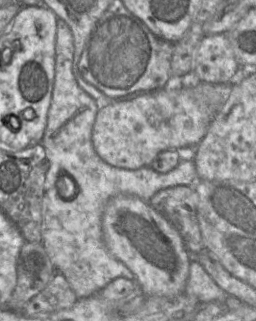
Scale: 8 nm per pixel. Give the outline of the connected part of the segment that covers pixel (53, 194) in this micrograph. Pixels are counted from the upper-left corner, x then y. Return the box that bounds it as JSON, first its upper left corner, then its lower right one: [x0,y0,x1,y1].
[41,18,198,298]

